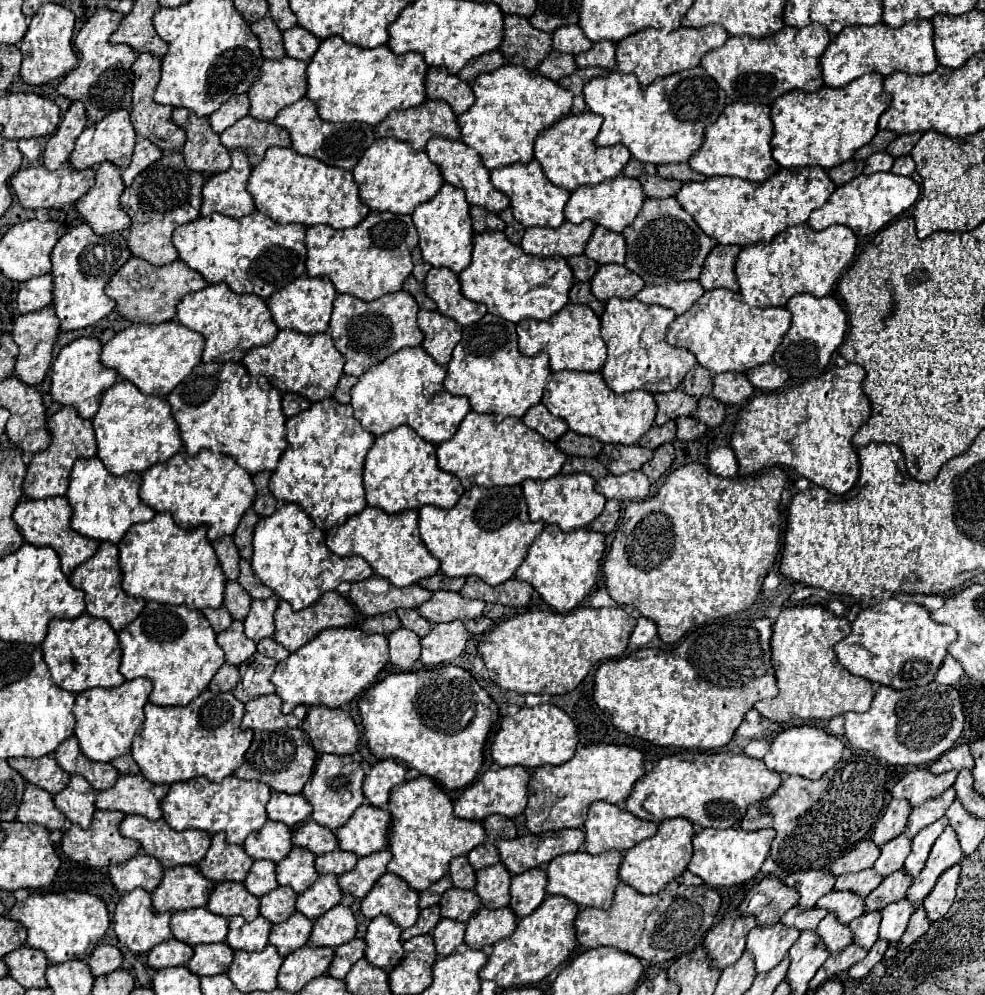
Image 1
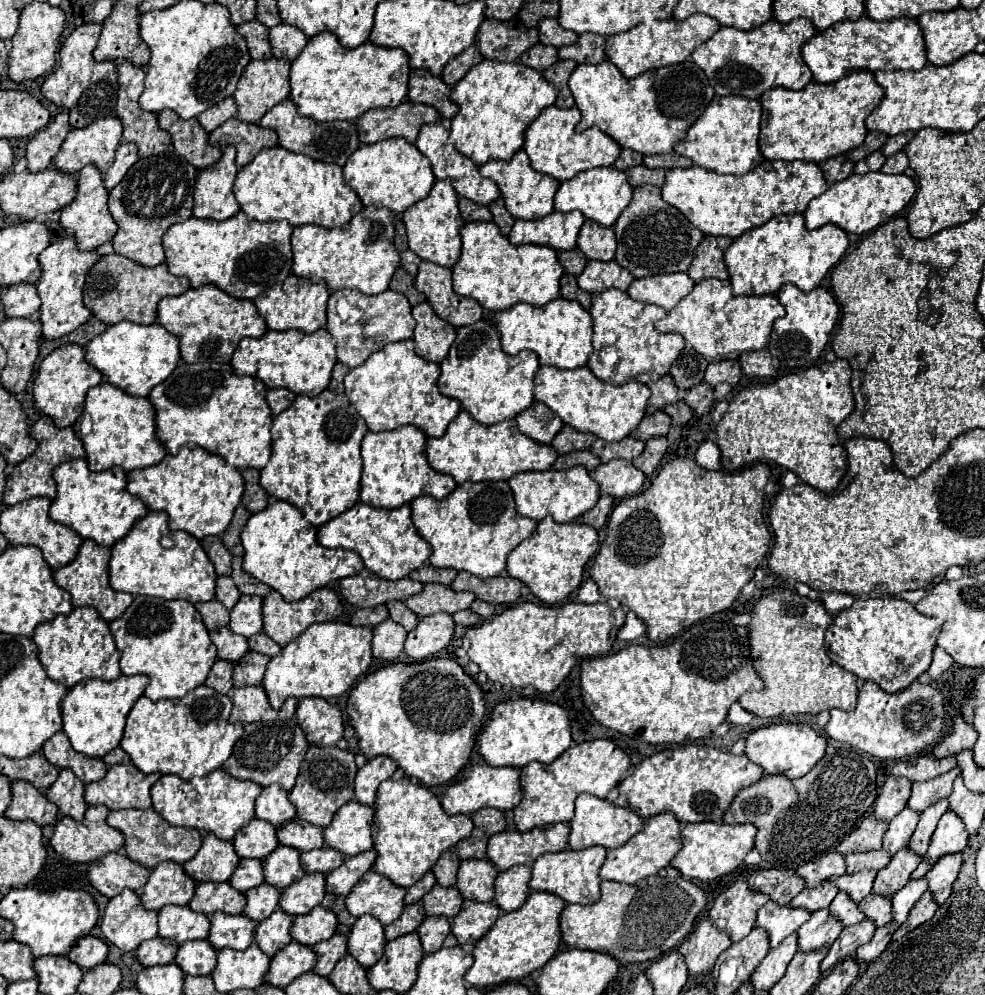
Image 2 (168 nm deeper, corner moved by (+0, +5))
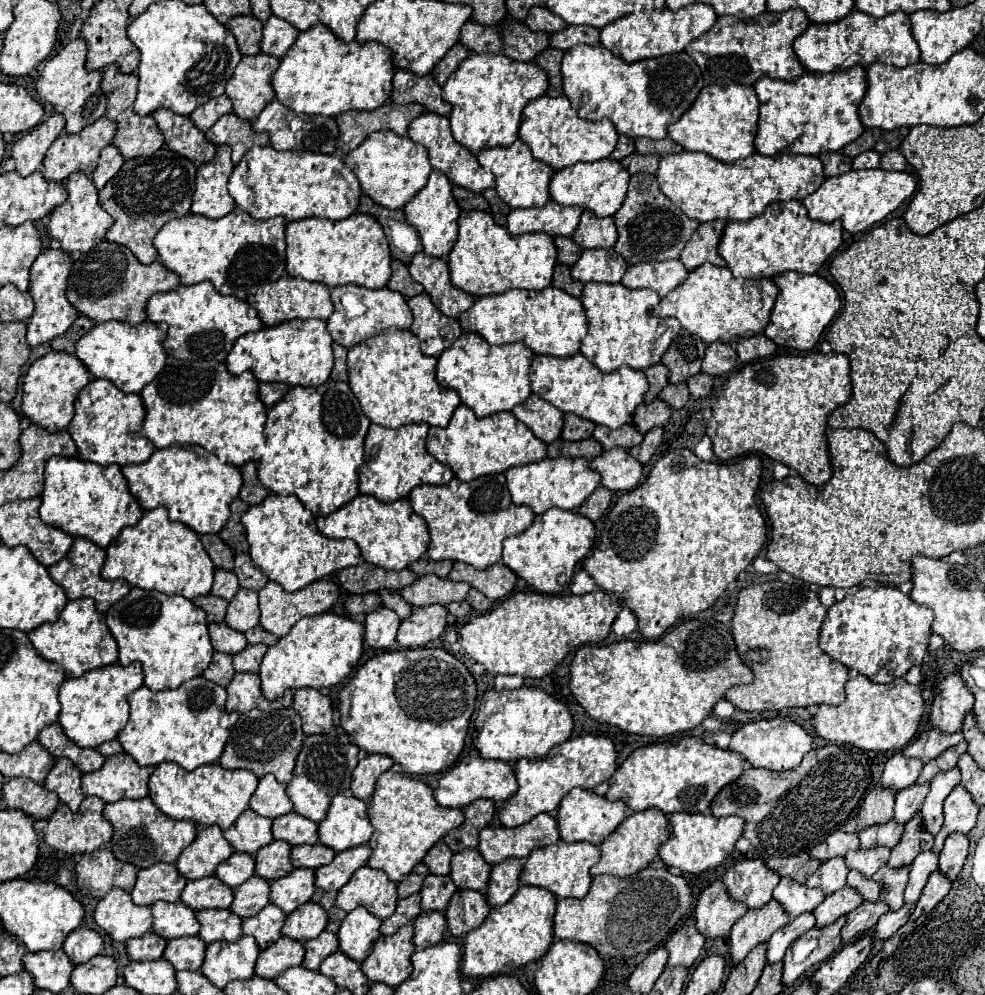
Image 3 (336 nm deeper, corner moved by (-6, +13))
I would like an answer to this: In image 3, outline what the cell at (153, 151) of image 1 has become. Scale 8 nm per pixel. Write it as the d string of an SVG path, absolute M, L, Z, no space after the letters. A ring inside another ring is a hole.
M114 144L106 146L106 148L102 150L102 154L100 154L98 168L96 168L94 174L92 174L92 180L94 180L96 188L100 190L100 188L122 168L122 164L124 164L124 158L120 156L118 148L114 148Z

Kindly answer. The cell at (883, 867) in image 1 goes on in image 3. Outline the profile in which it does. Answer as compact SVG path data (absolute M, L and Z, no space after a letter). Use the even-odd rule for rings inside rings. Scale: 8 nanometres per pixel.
M914 784L914 786L908 786L896 794L894 820L898 824L906 824L908 820L912 820L914 816L920 814L920 808L922 808L924 798L928 794L928 786L930 784L922 784L922 786Z

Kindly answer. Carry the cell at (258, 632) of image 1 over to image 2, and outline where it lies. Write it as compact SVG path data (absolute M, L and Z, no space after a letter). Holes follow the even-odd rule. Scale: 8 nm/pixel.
M242 596L238 604L230 610L228 628L244 638L262 632L262 598Z

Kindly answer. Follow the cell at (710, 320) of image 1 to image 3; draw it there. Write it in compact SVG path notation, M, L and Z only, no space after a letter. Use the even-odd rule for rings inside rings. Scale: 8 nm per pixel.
M702 264L690 272L688 280L682 282L674 292L660 300L654 308L654 316L658 318L678 318L682 328L700 336L706 344L712 342L736 342L740 338L750 338L762 334L770 312L778 298L778 286L772 278L758 276L756 278L736 278L728 268L720 268L714 264Z

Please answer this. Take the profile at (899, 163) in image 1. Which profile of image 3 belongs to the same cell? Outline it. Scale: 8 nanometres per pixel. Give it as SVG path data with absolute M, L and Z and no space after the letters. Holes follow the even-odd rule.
M890 150L882 156L882 162L880 162L880 168L884 170L904 170L906 168L906 158L900 150Z

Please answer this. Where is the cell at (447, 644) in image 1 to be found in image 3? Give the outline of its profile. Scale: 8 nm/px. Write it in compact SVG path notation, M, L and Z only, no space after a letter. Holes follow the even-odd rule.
M432 604L424 608L414 608L408 620L402 620L398 628L398 644L402 648L420 648L426 646L430 640L436 640L446 630L448 610L446 606Z

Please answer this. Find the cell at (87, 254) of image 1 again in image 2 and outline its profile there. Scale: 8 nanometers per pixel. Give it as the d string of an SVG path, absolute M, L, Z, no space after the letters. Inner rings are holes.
M66 236L54 244L50 244L40 256L40 268L42 276L36 284L36 292L42 300L40 306L40 322L42 322L42 338L54 340L64 334L74 332L80 324L84 324L92 314L82 304L82 288L88 274L88 268L92 268L92 262L96 262L100 256L96 250L92 252L80 252L76 248L76 242L72 236Z

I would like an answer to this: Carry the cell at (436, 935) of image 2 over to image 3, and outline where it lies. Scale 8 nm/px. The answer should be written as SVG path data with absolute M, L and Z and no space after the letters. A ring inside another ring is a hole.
M422 912L414 920L414 944L416 948L436 946L446 930L446 916L442 912Z

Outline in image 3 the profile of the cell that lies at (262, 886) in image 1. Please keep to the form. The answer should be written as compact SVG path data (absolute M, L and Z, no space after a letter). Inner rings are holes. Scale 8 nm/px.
M234 852L224 864L218 866L218 872L216 876L228 884L230 888L236 888L240 886L246 878L254 876L254 856L252 854L240 854L240 852Z

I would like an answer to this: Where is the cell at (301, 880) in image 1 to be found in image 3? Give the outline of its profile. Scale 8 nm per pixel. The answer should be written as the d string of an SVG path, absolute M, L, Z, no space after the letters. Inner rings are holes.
M274 840L268 846L260 848L256 852L256 874L266 880L278 880L290 874L294 870L294 866L290 866L290 852L292 846L282 840Z

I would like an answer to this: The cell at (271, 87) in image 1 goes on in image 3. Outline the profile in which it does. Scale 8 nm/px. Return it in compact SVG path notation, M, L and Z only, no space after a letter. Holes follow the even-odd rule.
M270 54L244 56L226 84L226 96L234 104L234 114L244 120L256 120L268 102L276 98L272 88L272 74L280 60Z

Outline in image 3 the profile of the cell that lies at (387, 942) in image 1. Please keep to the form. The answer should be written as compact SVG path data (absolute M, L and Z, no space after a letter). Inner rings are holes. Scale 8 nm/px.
M356 908L348 912L338 930L340 950L352 960L362 962L370 954L370 948L380 936L380 924L382 920L366 912L366 908Z

